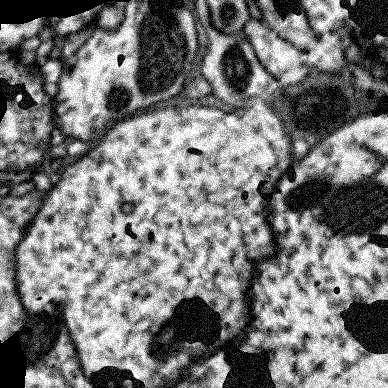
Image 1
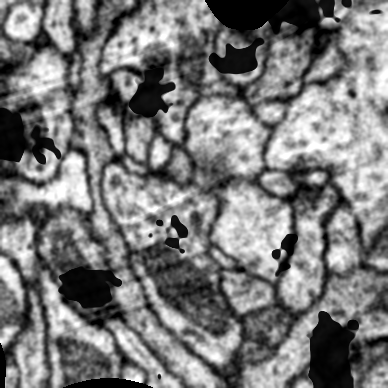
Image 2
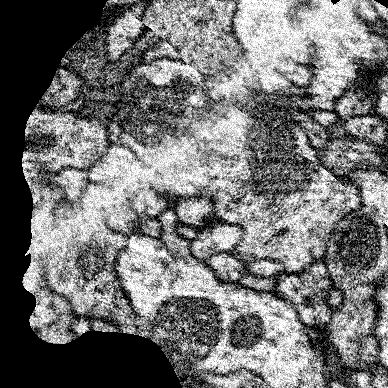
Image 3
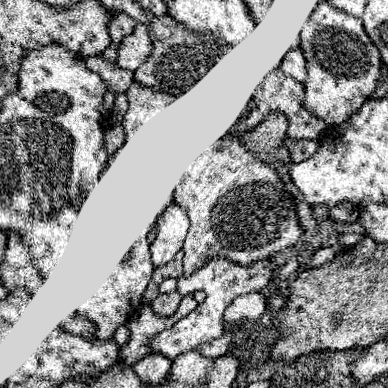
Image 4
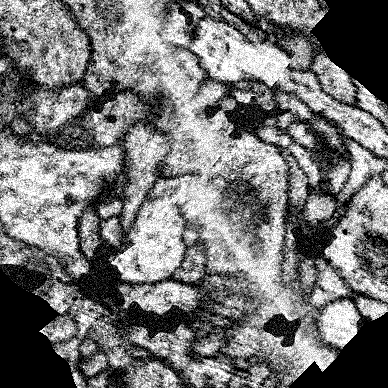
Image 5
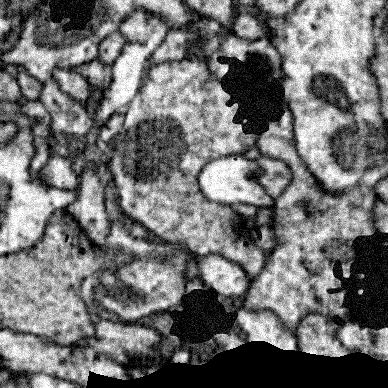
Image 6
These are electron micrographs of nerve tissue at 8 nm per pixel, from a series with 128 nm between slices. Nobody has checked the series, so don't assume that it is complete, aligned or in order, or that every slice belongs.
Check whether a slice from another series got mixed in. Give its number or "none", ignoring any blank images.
1

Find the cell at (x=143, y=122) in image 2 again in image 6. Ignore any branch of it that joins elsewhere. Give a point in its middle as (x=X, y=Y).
(x=197, y=42)

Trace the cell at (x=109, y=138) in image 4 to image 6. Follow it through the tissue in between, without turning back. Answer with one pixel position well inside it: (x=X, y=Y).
(x=316, y=260)

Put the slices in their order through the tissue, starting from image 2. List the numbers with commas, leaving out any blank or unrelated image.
2, 5, 6, 3, 4

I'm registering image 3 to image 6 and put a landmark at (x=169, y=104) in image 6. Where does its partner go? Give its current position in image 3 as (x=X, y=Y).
(x=315, y=189)

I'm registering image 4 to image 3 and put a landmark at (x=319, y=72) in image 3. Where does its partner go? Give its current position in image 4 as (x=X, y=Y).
(x=358, y=176)

